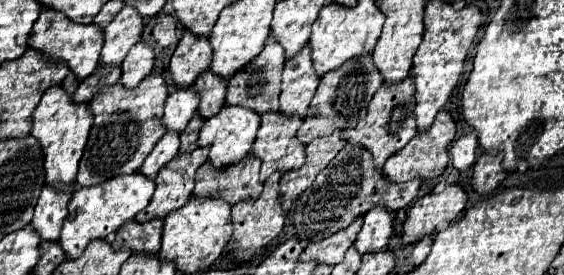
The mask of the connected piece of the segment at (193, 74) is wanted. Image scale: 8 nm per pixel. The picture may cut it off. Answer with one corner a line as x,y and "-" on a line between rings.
184,31
172,59
170,59
170,75
176,87
190,87
200,77
200,73
210,69
212,47
206,37
196,37
194,33

